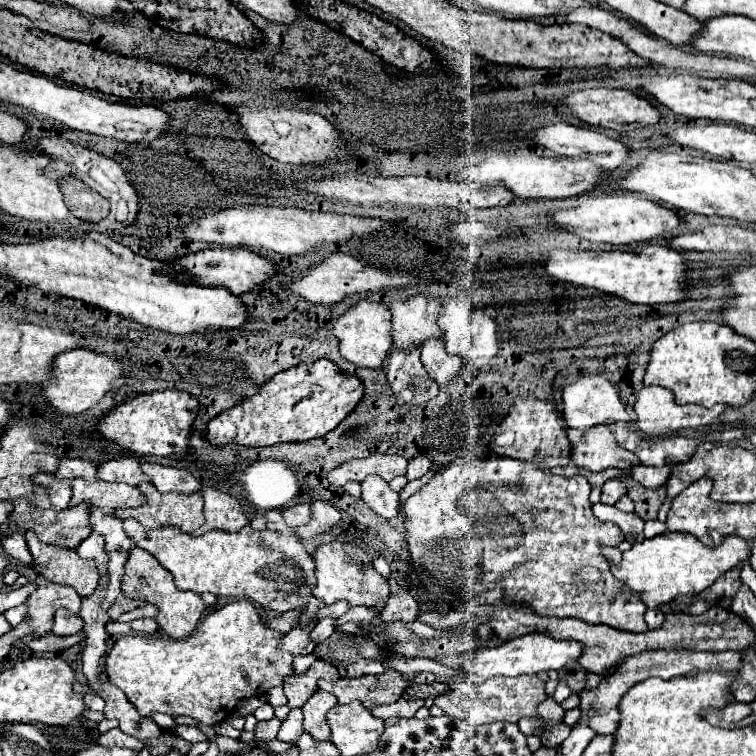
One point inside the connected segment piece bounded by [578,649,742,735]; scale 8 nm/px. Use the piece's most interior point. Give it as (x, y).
(599, 707)

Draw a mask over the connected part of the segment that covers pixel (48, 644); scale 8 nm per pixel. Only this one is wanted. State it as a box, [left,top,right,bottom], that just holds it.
[28,631,85,653]

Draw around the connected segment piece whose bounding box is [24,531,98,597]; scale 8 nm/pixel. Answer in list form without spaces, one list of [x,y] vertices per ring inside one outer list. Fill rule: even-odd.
[[[26,531],[26,545],[34,557],[34,571],[44,579],[76,589],[80,597],[94,593],[98,585],[96,561],[84,561],[74,549],[46,545],[38,541],[36,533]]]

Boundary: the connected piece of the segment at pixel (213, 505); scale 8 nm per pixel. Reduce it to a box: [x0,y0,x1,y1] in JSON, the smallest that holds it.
[194,487,248,537]

